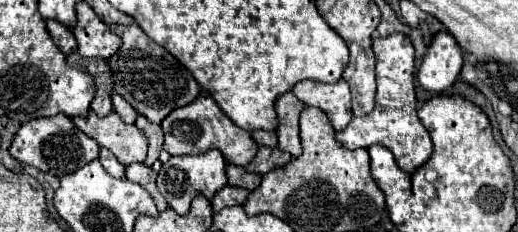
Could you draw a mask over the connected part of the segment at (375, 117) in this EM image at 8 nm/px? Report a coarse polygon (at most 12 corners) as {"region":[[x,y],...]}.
{"region":[[376,37],[376,107],[336,133],[414,173],[432,157],[416,115],[414,47]]}

